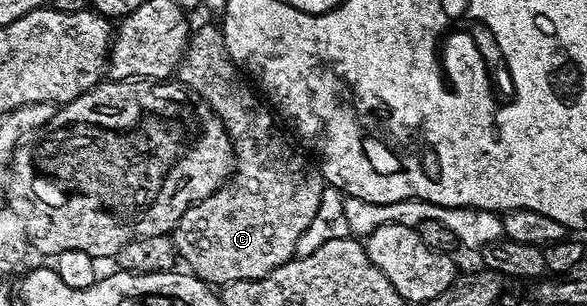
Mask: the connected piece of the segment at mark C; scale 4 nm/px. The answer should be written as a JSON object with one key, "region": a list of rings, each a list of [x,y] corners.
{"region":[[[216,24],[201,25],[198,29],[196,26],[192,30],[189,46],[181,54],[181,64],[177,67],[175,77],[190,93],[201,96],[221,120],[227,135],[233,140],[235,162],[232,177],[211,195],[207,195],[207,199],[190,207],[173,228],[171,236],[177,256],[189,264],[186,265],[188,272],[210,287],[224,287],[236,281],[257,281],[293,260],[299,237],[311,226],[311,221],[319,211],[320,199],[326,187],[325,179],[320,168],[313,166],[312,169],[308,159],[285,138],[284,131],[277,126],[278,118],[274,110],[265,103],[257,105],[258,94],[254,86],[246,80],[242,70],[234,65]]]}

